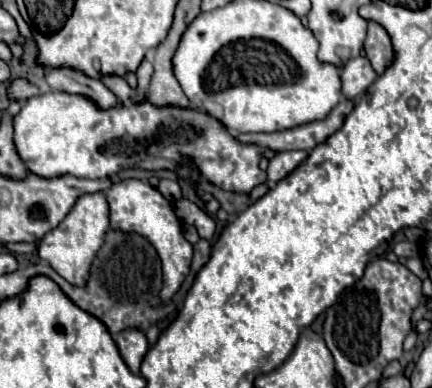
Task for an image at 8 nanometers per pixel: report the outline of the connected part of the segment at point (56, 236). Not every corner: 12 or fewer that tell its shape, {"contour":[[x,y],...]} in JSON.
{"contour":[[85,193],[39,243],[73,285],[109,229],[105,193]]}

